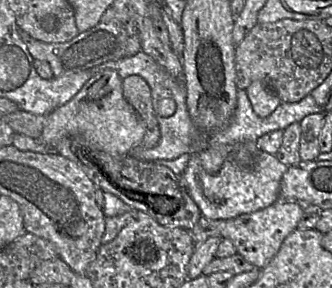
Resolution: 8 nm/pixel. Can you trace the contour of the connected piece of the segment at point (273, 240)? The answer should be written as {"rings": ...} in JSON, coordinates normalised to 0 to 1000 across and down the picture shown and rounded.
{"rings":[[[840,694],[795,726],[696,760],[627,764],[608,753],[584,788],[563,799],[581,826],[587,858],[633,823],[684,830],[705,847],[714,882],[768,927],[789,934],[828,892],[855,830],[898,795],[898,774],[916,743],[910,705],[892,694]]]}

